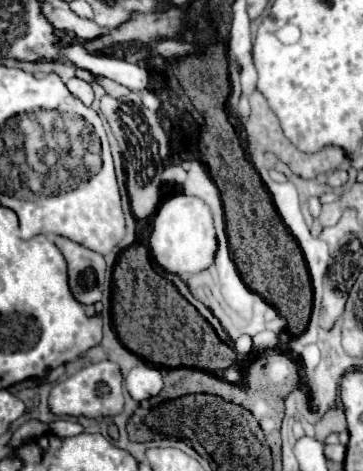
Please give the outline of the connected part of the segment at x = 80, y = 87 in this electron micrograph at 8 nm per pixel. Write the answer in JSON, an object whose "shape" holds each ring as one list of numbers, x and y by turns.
{"shape":[[71,77,71,79,67,81,67,89,69,89,77,99,81,99,87,107,91,107,91,103,93,103,93,89,91,89,91,85,89,85,87,81,81,81,81,79,77,79,77,77]]}

